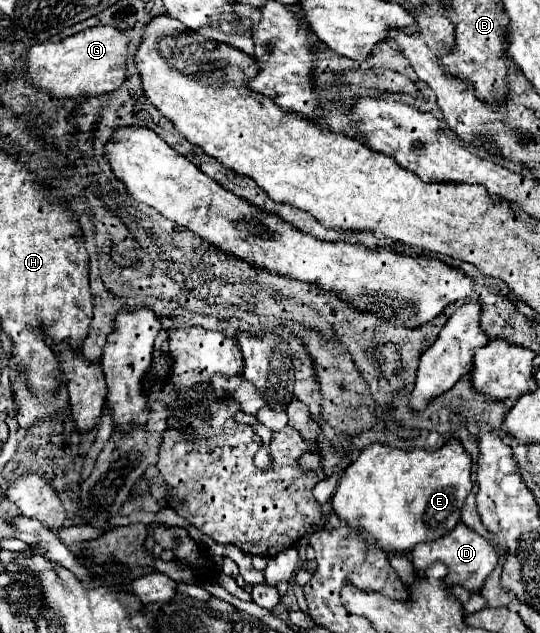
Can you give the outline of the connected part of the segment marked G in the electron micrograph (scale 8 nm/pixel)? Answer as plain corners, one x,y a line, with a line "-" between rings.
95,26
59,42
35,44
29,50
25,78
33,86
45,88
59,98
107,94
119,90
121,84
129,78
127,46
129,38
121,28
115,26

